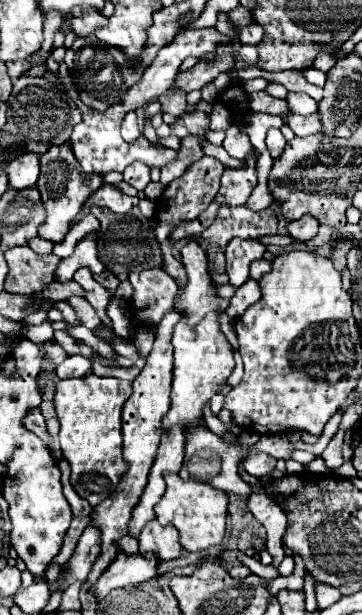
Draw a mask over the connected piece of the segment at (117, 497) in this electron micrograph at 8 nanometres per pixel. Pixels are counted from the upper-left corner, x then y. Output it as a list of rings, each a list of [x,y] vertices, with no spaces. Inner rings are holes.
[[[172,307],[164,319],[156,327],[156,339],[154,349],[146,359],[144,369],[134,379],[134,391],[128,397],[128,401],[122,407],[122,439],[124,439],[124,461],[128,463],[128,471],[122,475],[122,481],[118,489],[100,503],[100,507],[94,509],[92,521],[96,521],[96,527],[102,531],[102,553],[100,559],[94,563],[86,583],[88,587],[96,583],[96,579],[102,575],[102,571],[108,567],[108,563],[116,557],[116,541],[126,535],[126,523],[130,519],[130,511],[136,505],[136,499],[140,495],[140,489],[144,489],[144,483],[148,479],[148,471],[154,463],[156,449],[160,445],[160,419],[168,413],[168,399],[170,399],[170,383],[172,383],[172,329],[180,321],[180,309]]]

